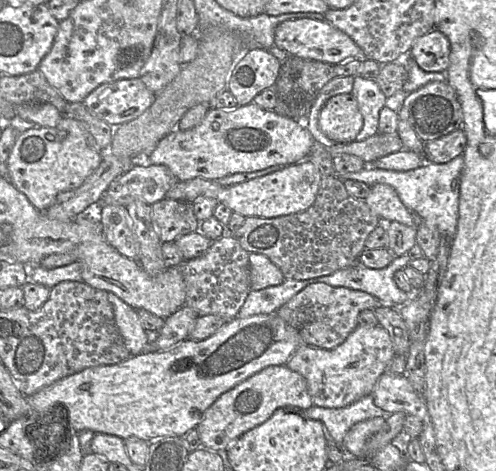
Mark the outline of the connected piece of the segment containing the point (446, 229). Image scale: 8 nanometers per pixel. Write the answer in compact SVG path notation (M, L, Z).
M463 154L455 157L447 163L426 162L420 167L409 171L393 171L379 169L374 166L365 167L352 173L335 175L342 181L351 179L364 182L369 186L375 184L387 184L394 188L402 203L413 213L417 214L428 224L434 224L439 230L442 238L452 241L458 224L459 195L461 175L464 168Z

